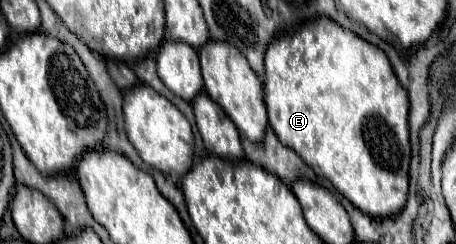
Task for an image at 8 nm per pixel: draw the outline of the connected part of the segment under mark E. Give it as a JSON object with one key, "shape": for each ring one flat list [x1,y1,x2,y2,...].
{"shape":[[318,18,304,24,292,38,284,36,272,40,264,66,268,122,276,136,280,136,280,142,292,148,316,172,316,176,328,178,360,212,372,218,398,214,408,198,408,94,400,86,386,54,354,32,346,32,334,20]]}

